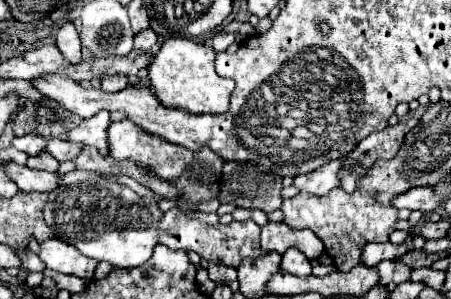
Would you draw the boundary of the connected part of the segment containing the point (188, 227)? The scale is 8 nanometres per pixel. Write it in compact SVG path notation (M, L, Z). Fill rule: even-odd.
M172 208L164 214L164 220L160 220L160 244L166 244L172 250L188 250L200 254L208 262L218 262L226 266L238 266L244 258L258 258L264 254L260 248L260 226L252 220L244 222L232 222L228 226L224 224L204 224L202 220L188 218L182 210Z

